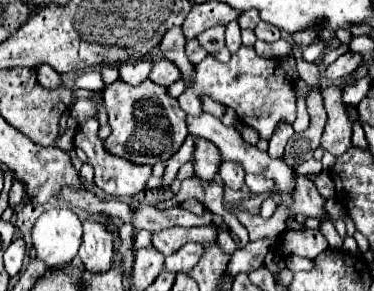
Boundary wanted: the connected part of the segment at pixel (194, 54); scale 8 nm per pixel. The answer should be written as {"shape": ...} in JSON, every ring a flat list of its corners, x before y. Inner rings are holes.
{"shape":[[189,39,189,41,187,41,185,53,187,53,187,57,189,57,189,61,191,61,193,65,197,65,199,61,203,61,205,55,207,55,207,51,197,43,197,39]]}

